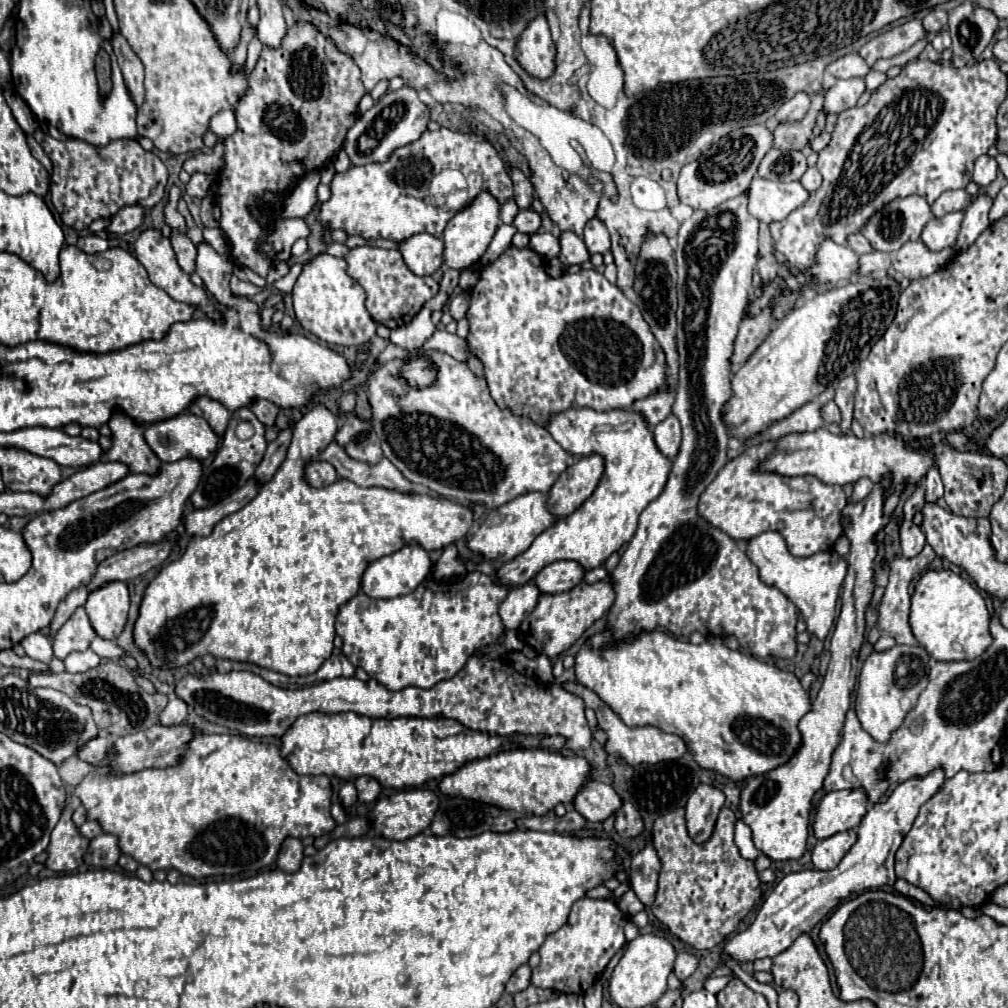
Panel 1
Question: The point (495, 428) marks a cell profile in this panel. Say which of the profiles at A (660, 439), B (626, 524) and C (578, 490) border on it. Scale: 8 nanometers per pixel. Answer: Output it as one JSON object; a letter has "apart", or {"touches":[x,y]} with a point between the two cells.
{"A":"apart","B":{"touches":[558,443]},"C":{"touches":[560,474]}}

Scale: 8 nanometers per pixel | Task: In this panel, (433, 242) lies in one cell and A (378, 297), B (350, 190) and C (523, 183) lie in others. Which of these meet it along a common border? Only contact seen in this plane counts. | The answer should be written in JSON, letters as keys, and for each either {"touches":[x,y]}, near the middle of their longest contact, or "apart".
{"A":{"touches":[410,268]},"B":{"touches":[419,233]},"C":"apart"}

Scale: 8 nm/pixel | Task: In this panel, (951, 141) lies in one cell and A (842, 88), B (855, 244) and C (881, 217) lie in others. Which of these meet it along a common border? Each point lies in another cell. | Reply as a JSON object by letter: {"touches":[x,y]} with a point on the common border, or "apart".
{"A":{"touches":[846,109]},"B":{"touches":[850,234]},"C":{"touches":[894,200]}}

